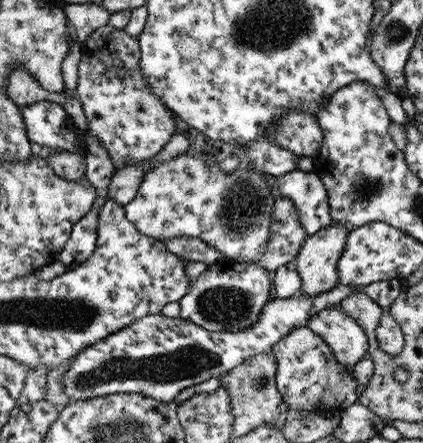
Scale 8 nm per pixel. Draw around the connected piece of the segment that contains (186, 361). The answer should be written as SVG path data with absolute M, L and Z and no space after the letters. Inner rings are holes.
M393 278L371 282L362 288L339 284L319 296L309 298L297 291L291 298L271 300L263 308L258 322L239 332L211 332L180 316L171 318L161 313L145 316L75 355L75 360L71 361L69 370L63 376L63 390L70 402L115 393L137 393L153 397L155 401L171 402L182 390L194 387L204 380L220 378L233 368L245 364L248 358L271 350L291 331L307 327L315 313L341 303L357 290L363 290L383 310L379 326L375 329L379 349L388 355L398 355L404 347L404 334L389 314L389 308L398 298L400 289L399 279Z

